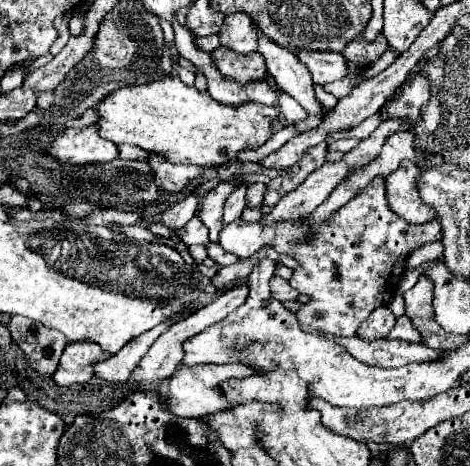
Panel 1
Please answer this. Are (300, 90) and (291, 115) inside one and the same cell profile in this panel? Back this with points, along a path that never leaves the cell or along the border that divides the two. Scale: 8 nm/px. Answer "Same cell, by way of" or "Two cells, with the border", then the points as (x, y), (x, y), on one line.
Two cells, with the border (282, 93), (287, 93), (287, 96), (293, 97), (293, 100), (296, 100), (301, 105), (301, 108), (304, 108), (304, 111), (307, 113), (307, 116)

